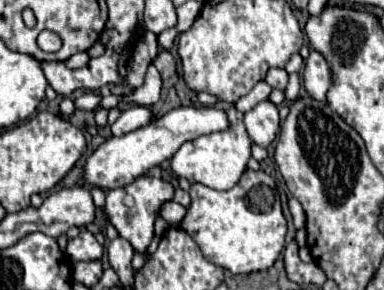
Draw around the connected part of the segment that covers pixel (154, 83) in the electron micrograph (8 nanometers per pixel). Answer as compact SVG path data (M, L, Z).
M149 65L143 87L125 95L123 101L133 103L133 105L141 105L141 107L151 107L159 101L159 93L161 93L161 75L155 69L155 65Z

